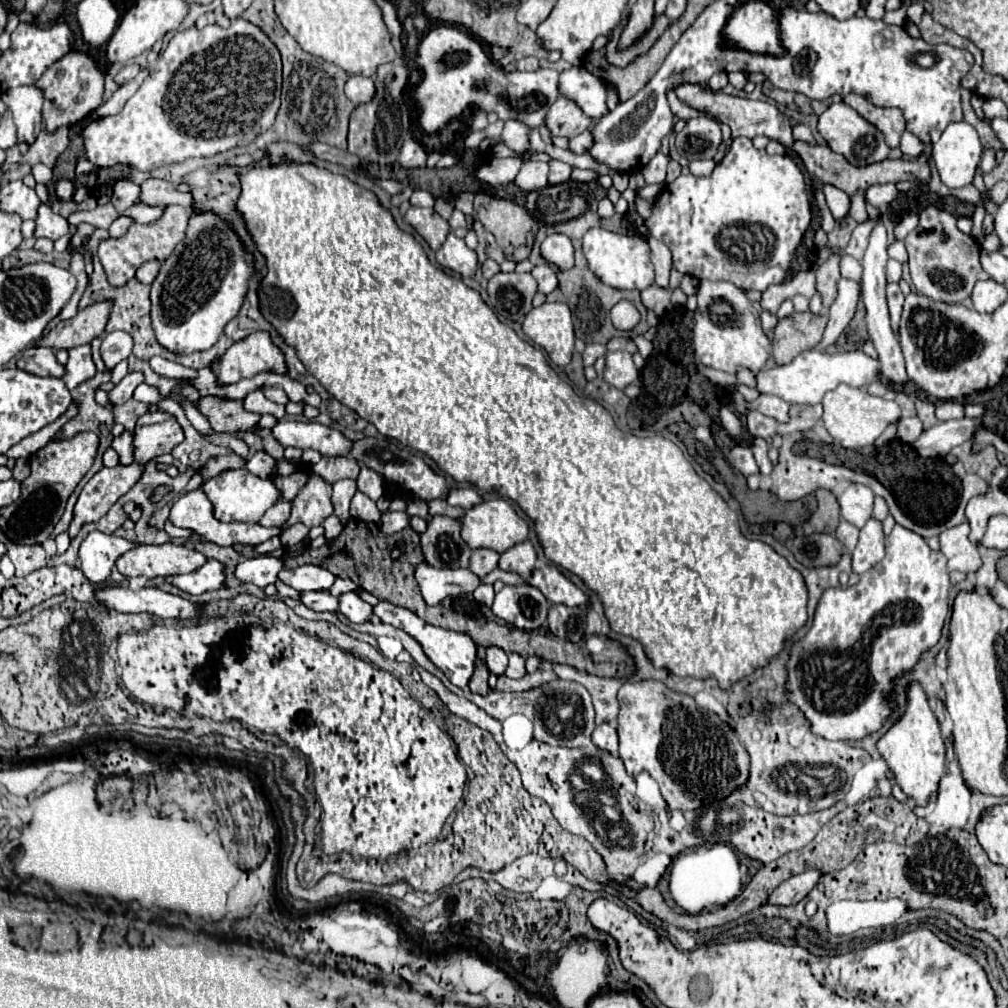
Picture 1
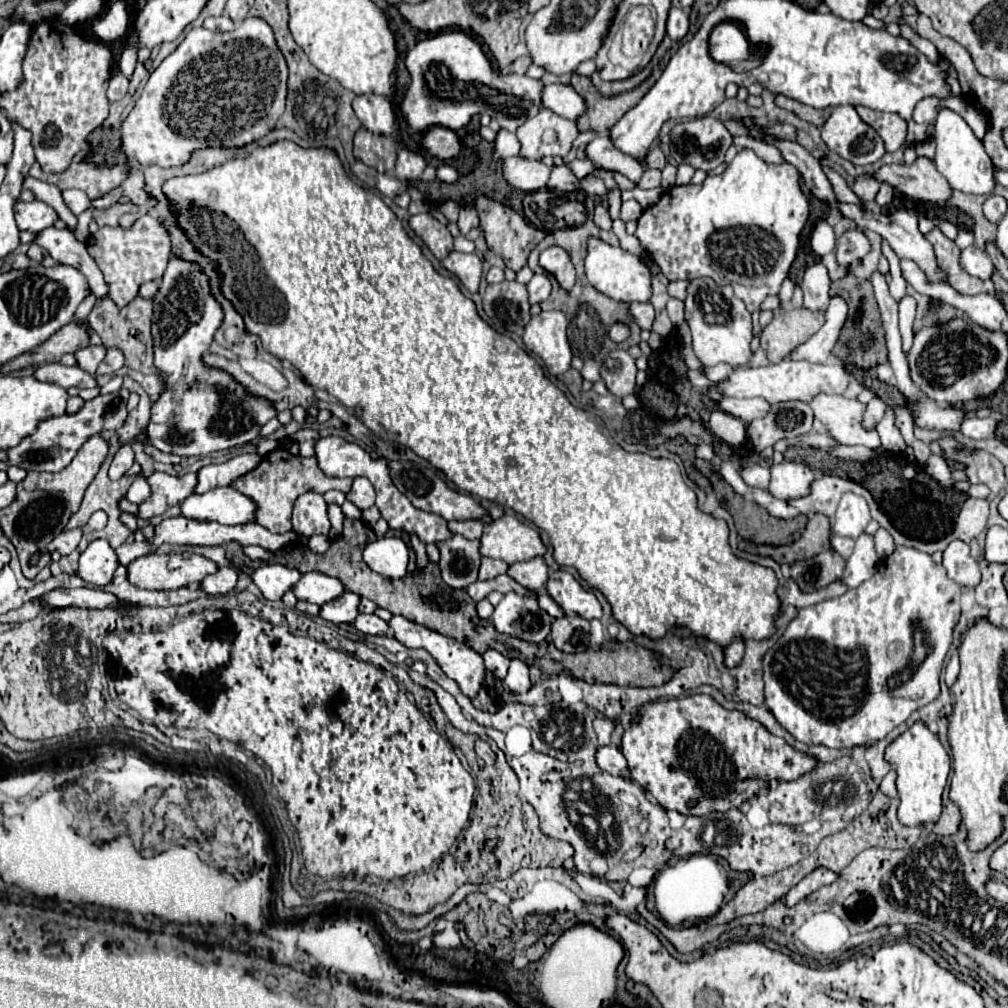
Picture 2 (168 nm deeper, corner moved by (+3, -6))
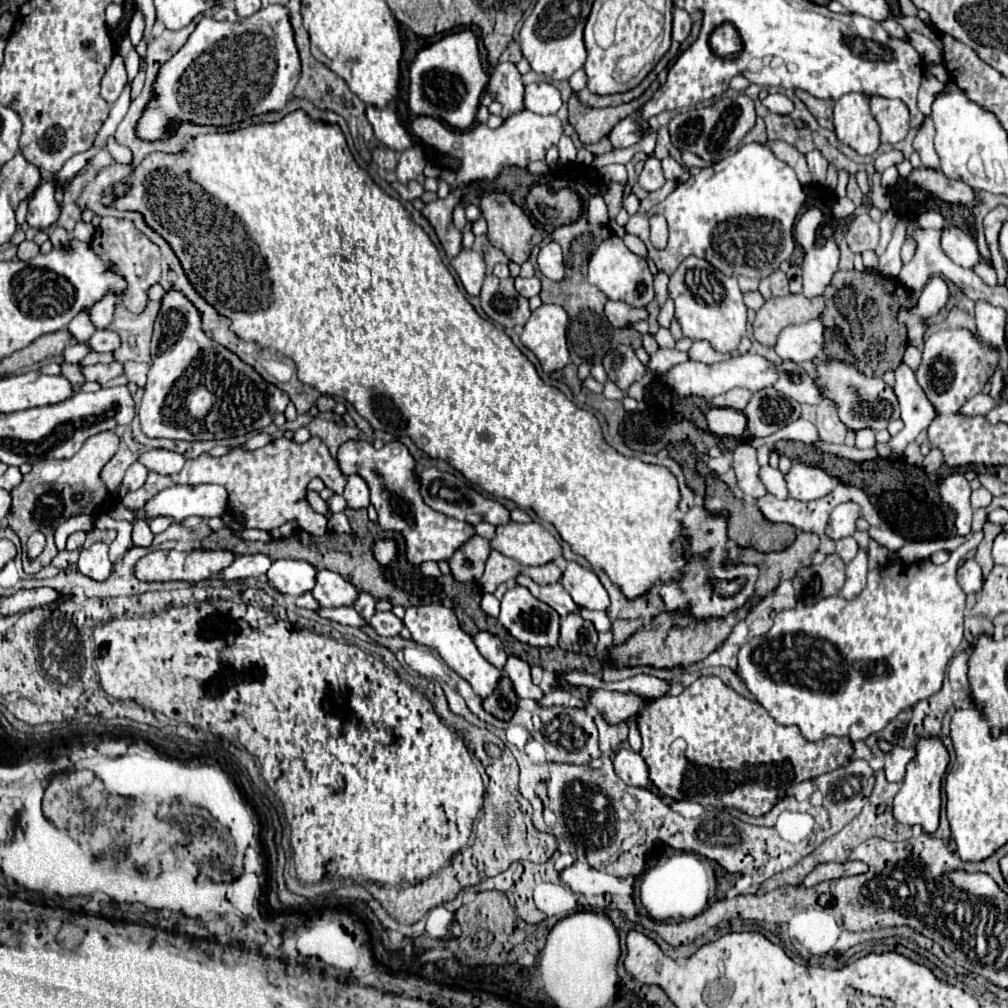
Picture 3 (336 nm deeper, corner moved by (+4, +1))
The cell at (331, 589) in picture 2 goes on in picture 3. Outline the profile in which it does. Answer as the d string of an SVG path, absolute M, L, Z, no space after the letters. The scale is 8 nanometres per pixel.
M317 570L317 584L311 594L321 606L333 608L333 606L351 606L359 590L337 572Z

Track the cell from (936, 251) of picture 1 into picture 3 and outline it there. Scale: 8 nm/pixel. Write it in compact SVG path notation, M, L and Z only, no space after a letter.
M981 262L981 264L975 266L975 272L977 272L977 276L979 276L985 284L989 284L989 286L995 286L995 284L997 284L997 274L995 274L993 266Z

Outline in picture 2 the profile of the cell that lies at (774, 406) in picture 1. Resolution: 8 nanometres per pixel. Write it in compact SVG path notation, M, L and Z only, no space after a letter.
M724 397L718 401L718 407L724 413L730 413L738 419L742 419L744 423L750 423L756 417L766 415L766 411L770 411L770 405L764 399L732 399L732 397Z

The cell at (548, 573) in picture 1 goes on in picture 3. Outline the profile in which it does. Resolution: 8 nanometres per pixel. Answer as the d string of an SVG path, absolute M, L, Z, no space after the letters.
M569 562L561 576L563 588L569 592L575 604L589 608L589 610L607 610L609 596L601 586L599 578L593 570L587 570L575 562Z

